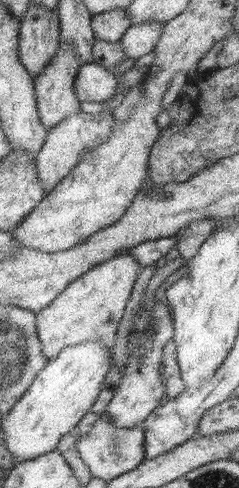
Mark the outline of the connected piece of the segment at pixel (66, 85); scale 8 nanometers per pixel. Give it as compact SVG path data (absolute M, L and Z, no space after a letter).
M60 38L60 46L56 50L56 54L50 58L50 62L40 70L40 74L36 74L33 78L34 90L37 95L38 118L44 131L48 133L54 128L58 122L64 120L66 116L72 116L76 112L80 112L80 101L74 95L74 79L78 67L80 66L80 58L76 56L76 52L72 50L72 46Z

